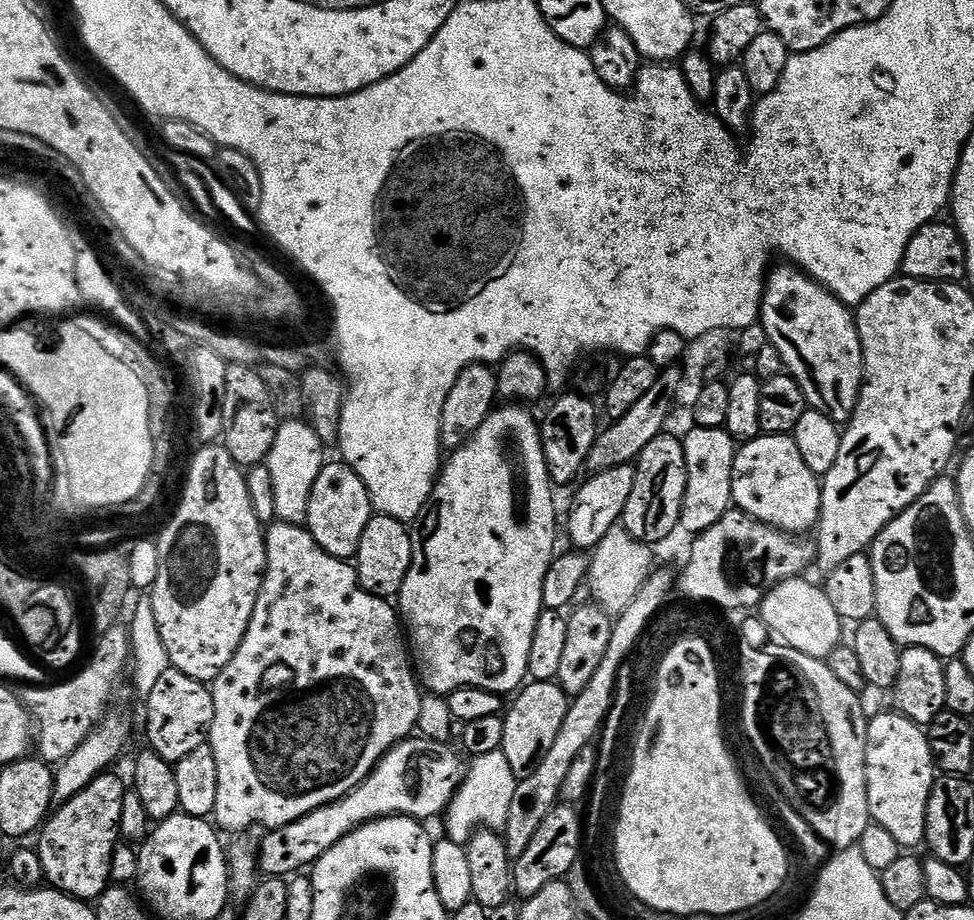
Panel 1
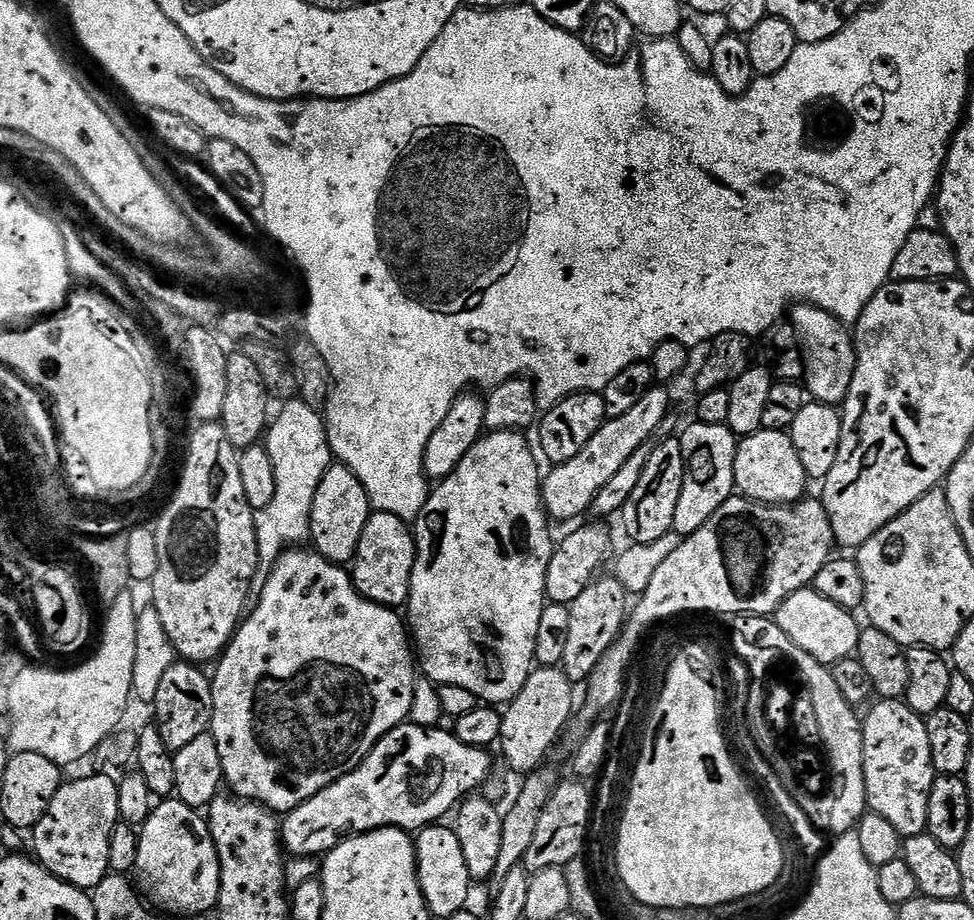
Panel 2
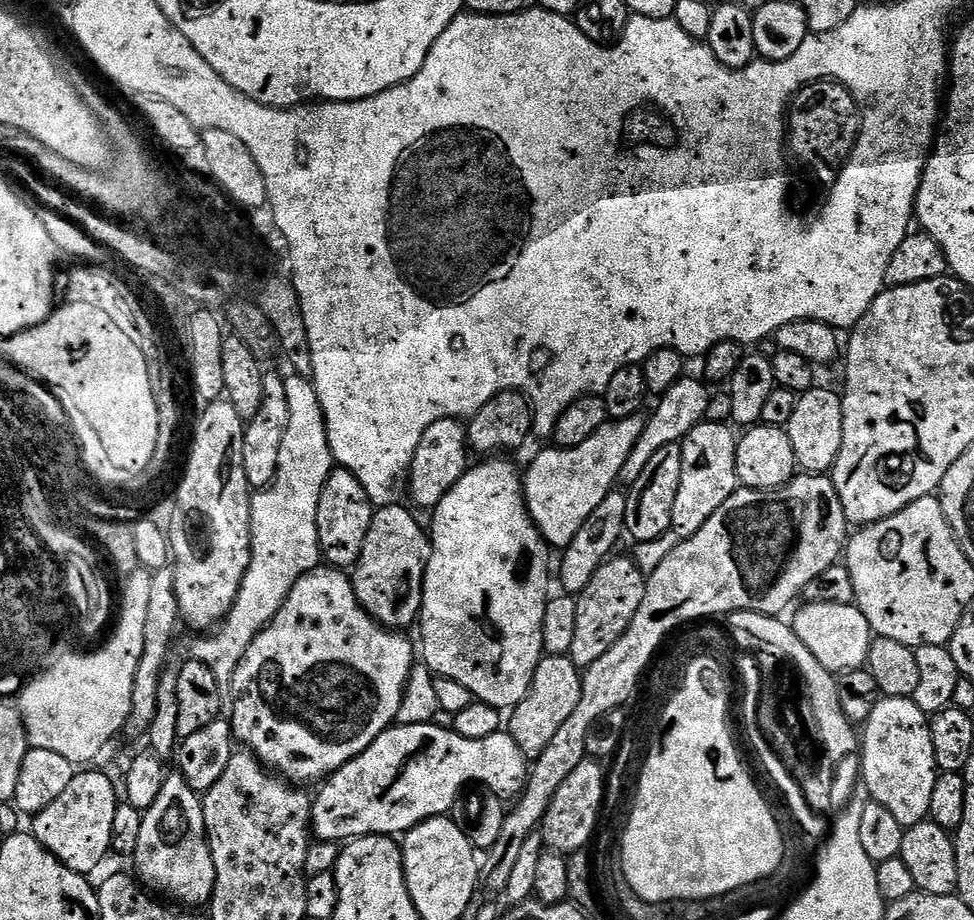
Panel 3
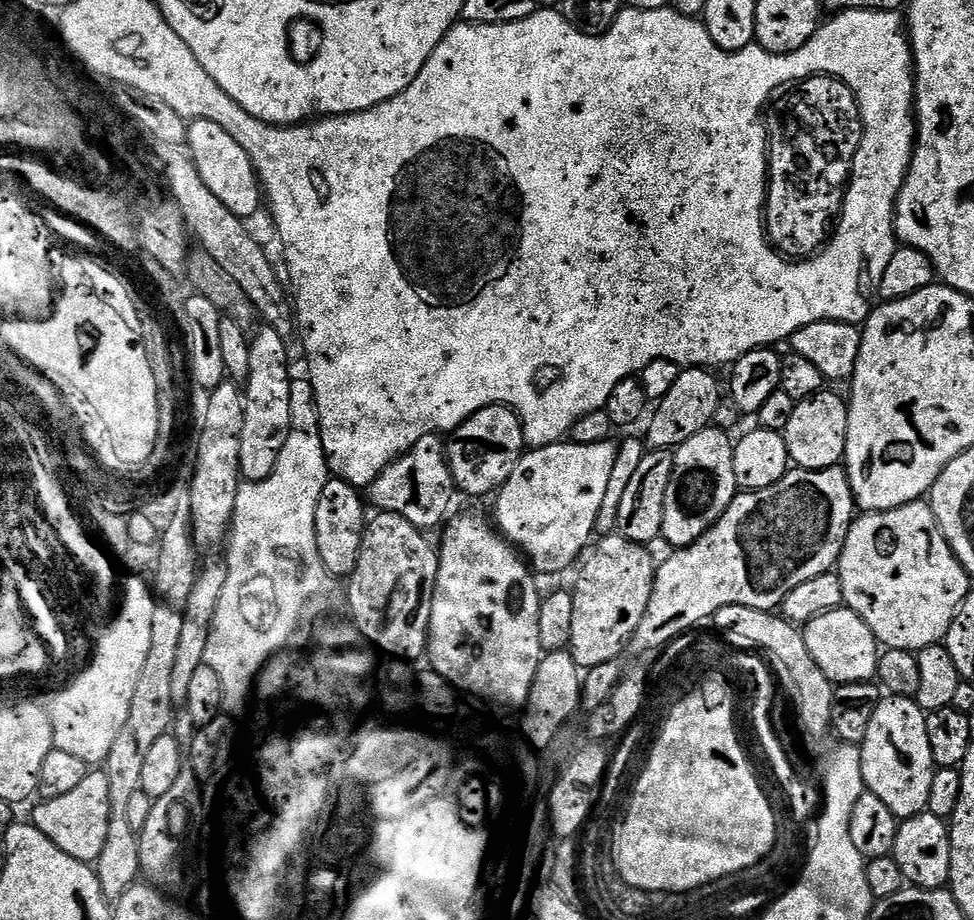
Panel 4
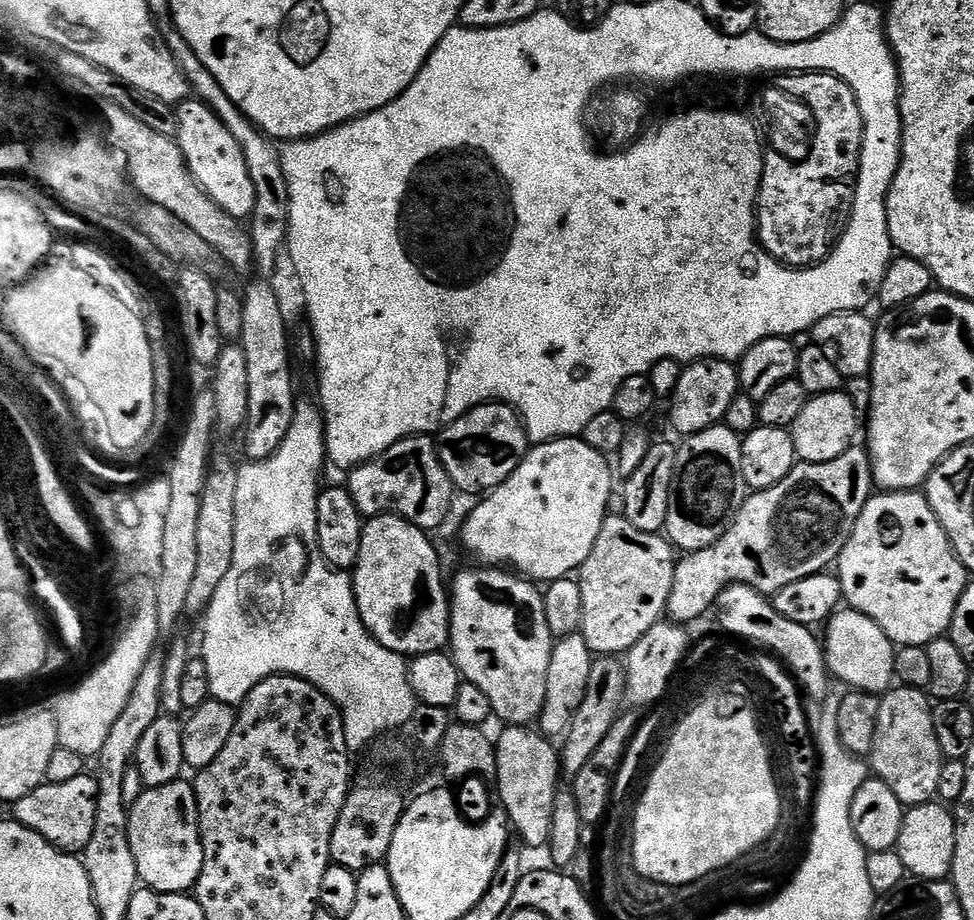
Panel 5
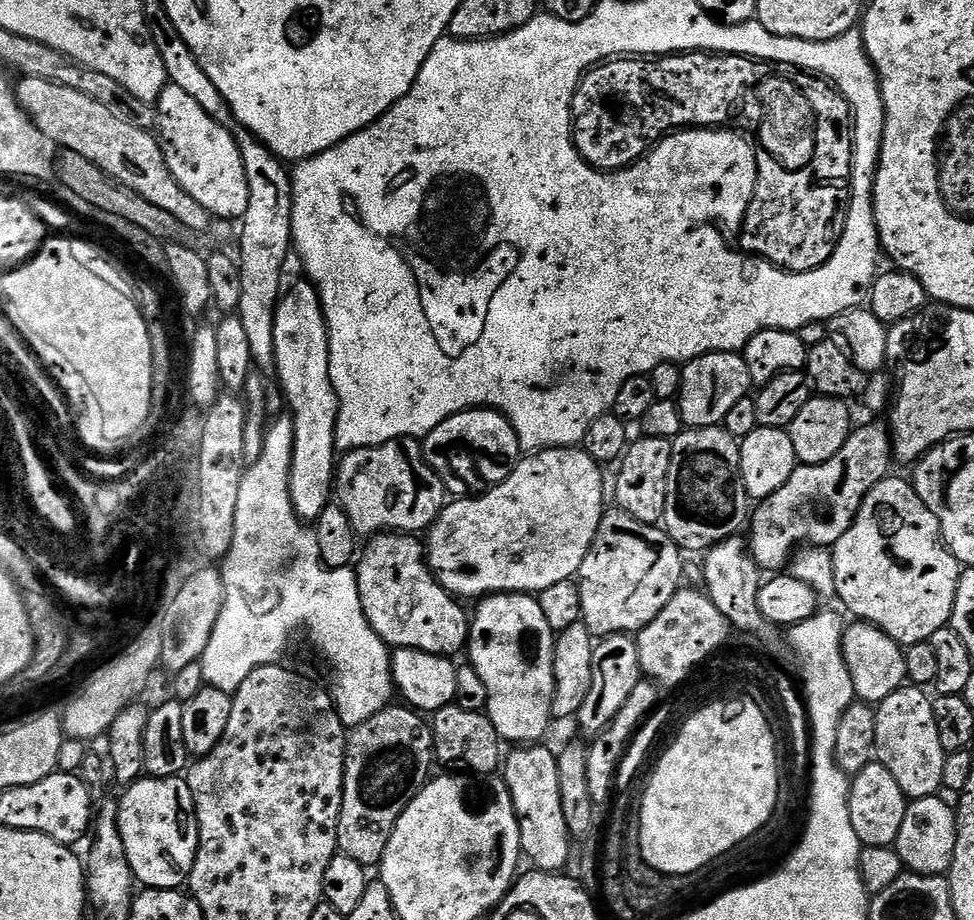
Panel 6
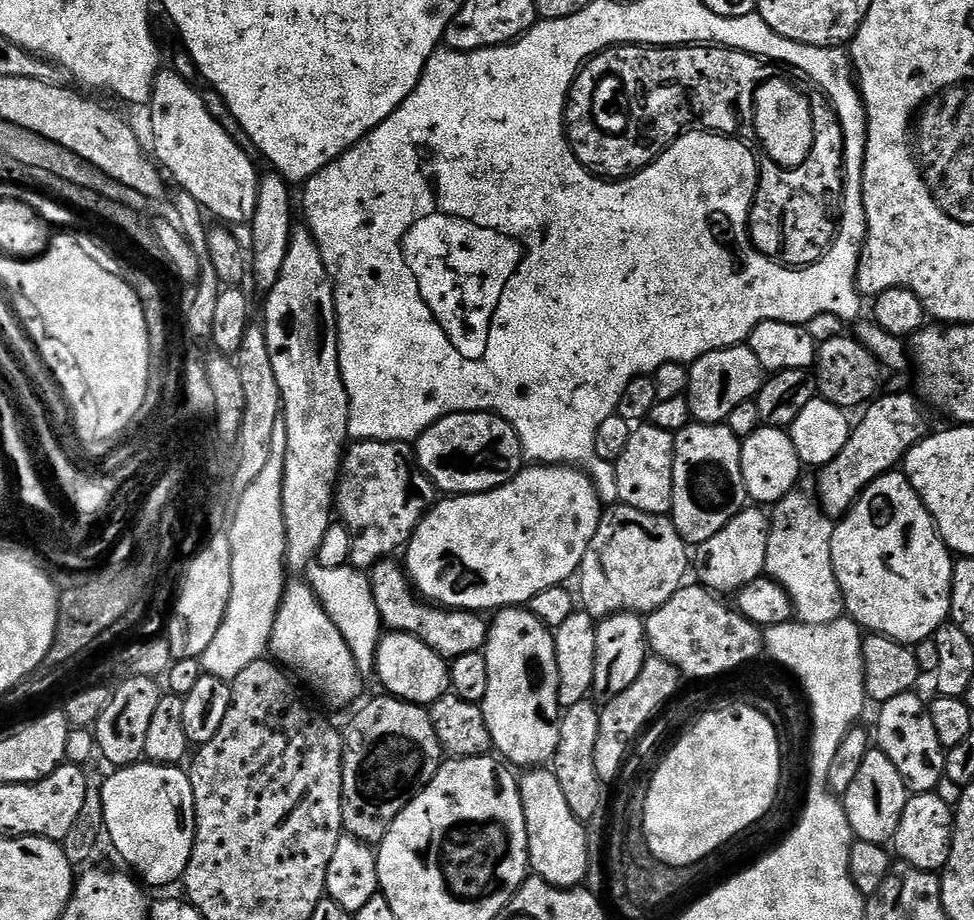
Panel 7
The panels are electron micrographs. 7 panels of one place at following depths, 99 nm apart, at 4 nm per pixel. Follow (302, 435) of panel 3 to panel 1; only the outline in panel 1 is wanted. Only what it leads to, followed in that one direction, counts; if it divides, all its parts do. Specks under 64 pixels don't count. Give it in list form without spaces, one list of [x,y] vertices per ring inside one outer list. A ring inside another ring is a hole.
[[[303,419],[285,420],[274,438],[266,465],[273,483],[275,519],[286,524],[307,525],[310,490],[318,482],[318,474],[325,466],[326,446],[319,440],[311,425]]]

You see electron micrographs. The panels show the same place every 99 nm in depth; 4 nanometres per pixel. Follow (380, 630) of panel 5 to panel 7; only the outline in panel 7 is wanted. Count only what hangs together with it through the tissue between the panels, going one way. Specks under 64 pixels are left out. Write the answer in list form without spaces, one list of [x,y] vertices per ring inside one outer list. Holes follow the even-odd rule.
[[[385,558],[370,569],[372,593],[378,606],[380,623],[393,632],[405,632],[430,646],[439,656],[455,658],[483,649],[488,641],[489,621],[483,615],[463,610],[449,610],[425,602],[412,587],[408,573],[395,564],[395,559]],[[485,619],[485,620],[484,620]]]

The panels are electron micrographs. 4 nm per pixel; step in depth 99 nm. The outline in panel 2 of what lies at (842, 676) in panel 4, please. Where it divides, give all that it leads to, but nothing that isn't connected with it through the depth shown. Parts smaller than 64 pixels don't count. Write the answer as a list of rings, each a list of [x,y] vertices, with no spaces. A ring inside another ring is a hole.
[[[809,586],[782,602],[782,606],[776,611],[774,622],[794,643],[802,646],[806,654],[810,654],[820,664],[831,666],[839,660],[849,659],[858,646],[861,625],[856,624],[852,616],[855,615],[849,609],[830,602],[830,598],[822,598],[815,587]]]

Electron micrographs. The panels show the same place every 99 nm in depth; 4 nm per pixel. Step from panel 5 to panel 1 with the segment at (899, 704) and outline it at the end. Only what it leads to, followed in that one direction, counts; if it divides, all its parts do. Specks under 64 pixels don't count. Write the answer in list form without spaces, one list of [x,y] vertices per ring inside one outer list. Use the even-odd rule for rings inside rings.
[[[895,710],[880,712],[868,721],[866,734],[866,798],[870,802],[872,823],[882,826],[900,843],[901,849],[916,850],[925,843],[926,806],[930,802],[930,790],[936,780],[938,769],[932,756],[928,733],[919,724]]]

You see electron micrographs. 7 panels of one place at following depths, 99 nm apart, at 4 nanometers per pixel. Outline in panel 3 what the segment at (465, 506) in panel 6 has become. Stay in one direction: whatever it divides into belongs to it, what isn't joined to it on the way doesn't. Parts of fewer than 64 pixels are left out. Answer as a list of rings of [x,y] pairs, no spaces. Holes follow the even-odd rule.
[[[637,414],[621,420],[609,419],[582,446],[557,448],[548,446],[532,460],[528,472],[523,473],[524,501],[536,529],[544,537],[545,544],[563,550],[582,530],[582,526],[598,510],[602,498],[617,487],[622,466],[630,458],[630,450],[642,438],[645,417]]]

